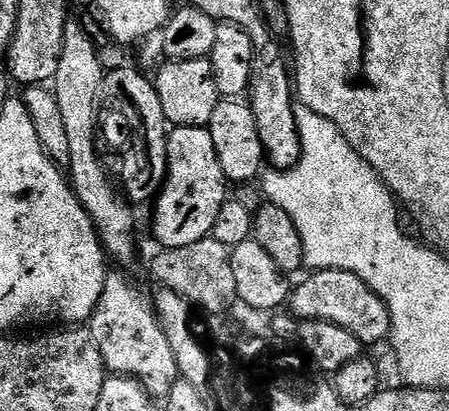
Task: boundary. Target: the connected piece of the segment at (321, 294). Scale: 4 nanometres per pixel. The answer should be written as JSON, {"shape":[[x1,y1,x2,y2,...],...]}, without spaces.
{"shape":[[316,270,299,285,293,287,287,307,291,315,298,320,321,320,334,326,342,326,342,330,350,330,354,338,365,346,380,344,389,339,392,334,390,310,358,274,350,274,346,270]]}

